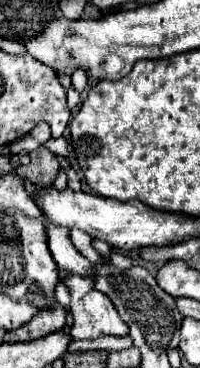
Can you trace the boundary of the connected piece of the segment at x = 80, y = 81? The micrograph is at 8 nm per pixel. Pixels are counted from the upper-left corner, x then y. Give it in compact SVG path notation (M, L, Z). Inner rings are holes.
M76 69L71 75L72 86L81 93L87 86L87 74L83 69Z

